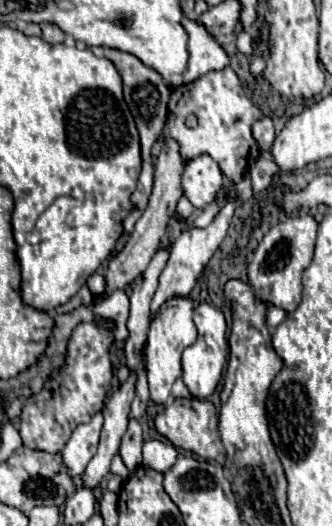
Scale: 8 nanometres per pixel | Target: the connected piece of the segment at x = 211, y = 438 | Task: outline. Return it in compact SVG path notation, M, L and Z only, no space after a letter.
M193 396L175 398L171 402L171 406L165 406L163 410L159 410L159 414L155 418L155 426L157 426L159 434L169 438L169 442L175 448L191 450L203 458L217 458L219 460L225 456L225 448L217 436L217 410L209 400L199 400Z

